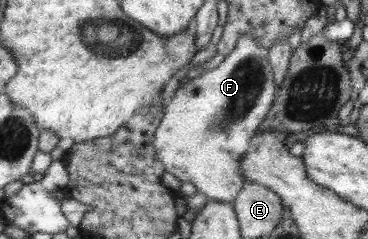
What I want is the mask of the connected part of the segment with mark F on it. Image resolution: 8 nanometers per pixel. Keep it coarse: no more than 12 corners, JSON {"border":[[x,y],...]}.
{"border":[[252,33],[164,107],[156,158],[207,200],[239,162],[275,99]]}

